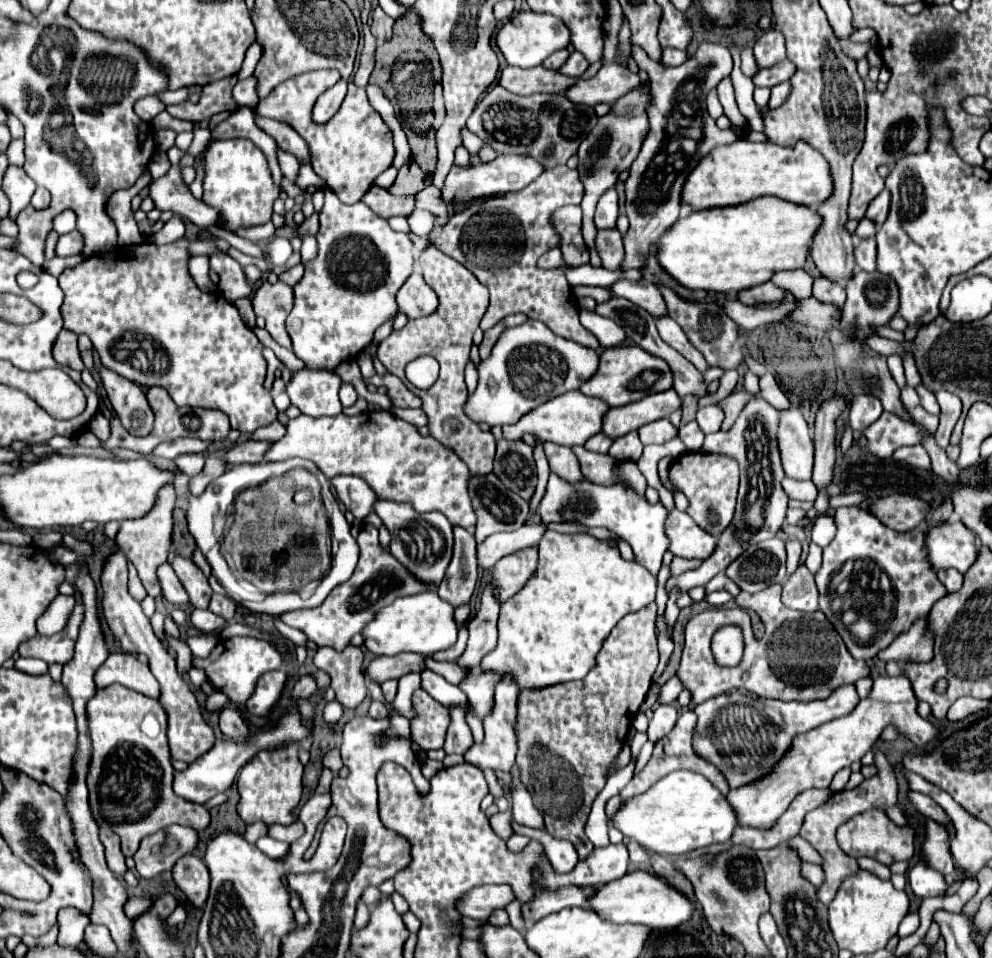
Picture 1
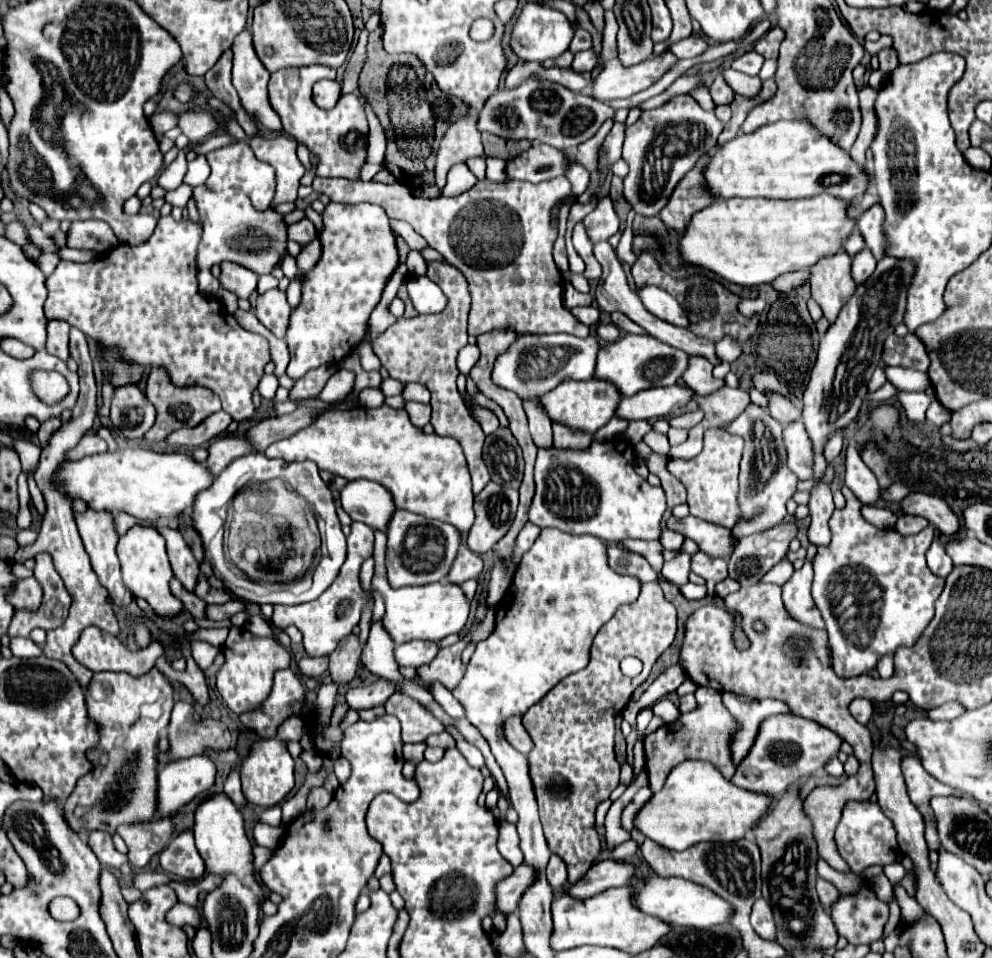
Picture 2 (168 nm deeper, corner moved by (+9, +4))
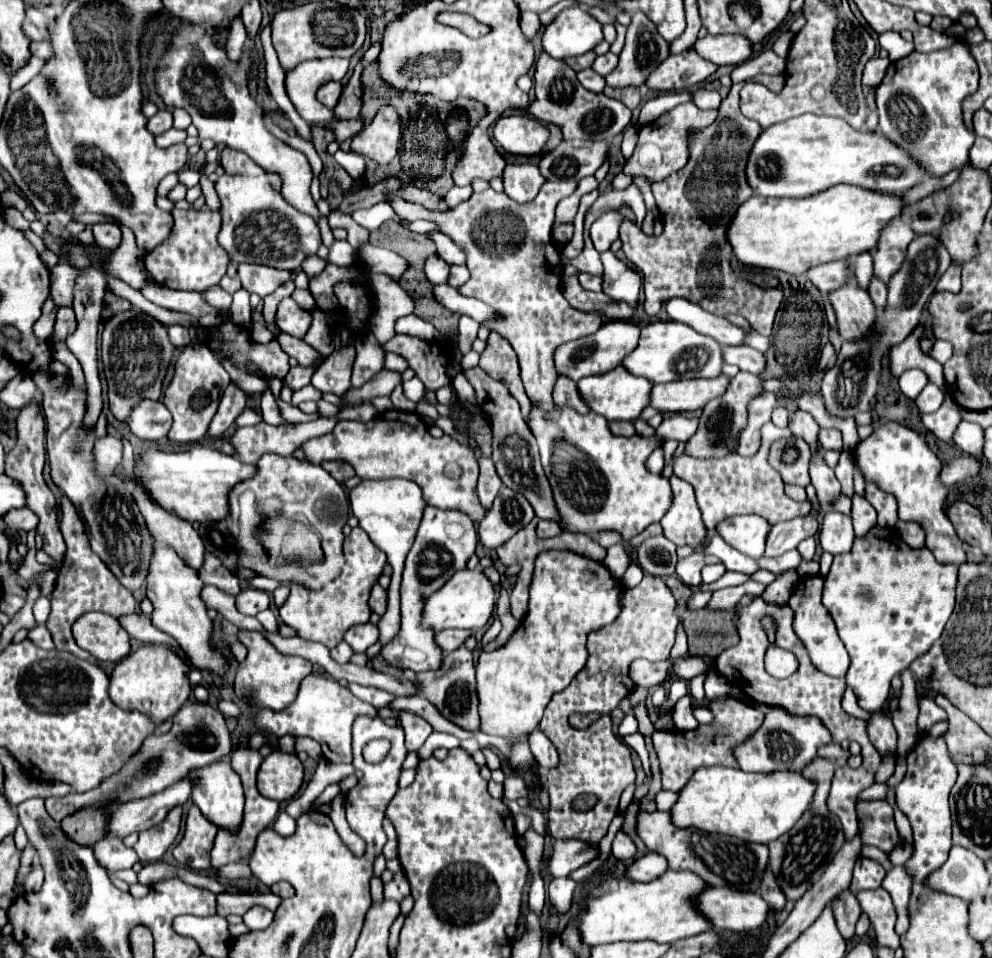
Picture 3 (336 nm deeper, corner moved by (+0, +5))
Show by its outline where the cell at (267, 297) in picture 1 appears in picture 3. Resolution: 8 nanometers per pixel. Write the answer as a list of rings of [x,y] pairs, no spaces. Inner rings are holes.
[[[285,298],[285,300],[281,300],[281,304],[277,308],[275,324],[279,330],[283,330],[295,338],[303,338],[311,324],[311,314],[307,310],[299,308],[293,298]]]

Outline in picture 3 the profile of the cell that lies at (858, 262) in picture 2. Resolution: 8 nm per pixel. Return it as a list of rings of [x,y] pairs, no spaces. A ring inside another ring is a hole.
[[[873,276],[871,282],[869,282],[867,292],[869,292],[869,296],[871,296],[871,300],[873,300],[875,306],[883,306],[883,302],[887,298],[887,284],[881,282],[877,276]]]

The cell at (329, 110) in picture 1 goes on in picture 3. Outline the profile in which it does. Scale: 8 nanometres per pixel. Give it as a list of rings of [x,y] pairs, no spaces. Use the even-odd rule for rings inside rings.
[[[327,82],[327,84],[323,84],[323,86],[319,88],[317,98],[319,98],[319,102],[323,102],[325,106],[335,108],[337,102],[339,102],[339,98],[341,98],[341,94],[343,94],[343,84],[341,84],[341,82]]]

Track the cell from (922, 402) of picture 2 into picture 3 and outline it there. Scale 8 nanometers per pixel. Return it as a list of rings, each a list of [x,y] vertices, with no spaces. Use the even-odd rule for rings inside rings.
[[[929,382],[923,392],[915,398],[915,404],[919,408],[921,414],[927,414],[927,412],[935,412],[941,404],[945,402],[945,390],[937,388],[933,382]]]

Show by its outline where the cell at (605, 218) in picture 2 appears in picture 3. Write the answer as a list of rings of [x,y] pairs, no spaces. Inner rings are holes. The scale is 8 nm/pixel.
[[[613,210],[613,212],[605,212],[601,218],[593,222],[591,240],[599,252],[607,250],[613,244],[613,240],[619,238],[619,226],[623,220],[625,218],[617,210]]]

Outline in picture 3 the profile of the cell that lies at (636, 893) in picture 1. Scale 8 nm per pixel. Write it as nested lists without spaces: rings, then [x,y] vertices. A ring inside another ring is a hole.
[[[707,888],[695,900],[695,908],[719,930],[759,928],[769,912],[767,902],[755,892],[737,892],[731,888]]]

